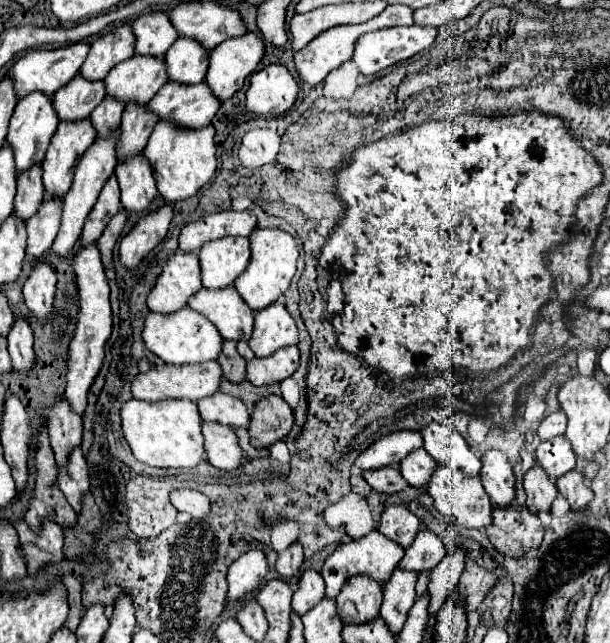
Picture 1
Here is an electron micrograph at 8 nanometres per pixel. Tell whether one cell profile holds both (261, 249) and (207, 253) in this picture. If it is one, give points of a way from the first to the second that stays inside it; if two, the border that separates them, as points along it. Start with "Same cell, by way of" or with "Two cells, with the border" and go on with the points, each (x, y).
Two cells, with the border (234, 285), (234, 280), (242, 274), (250, 263), (251, 252), (248, 237)

